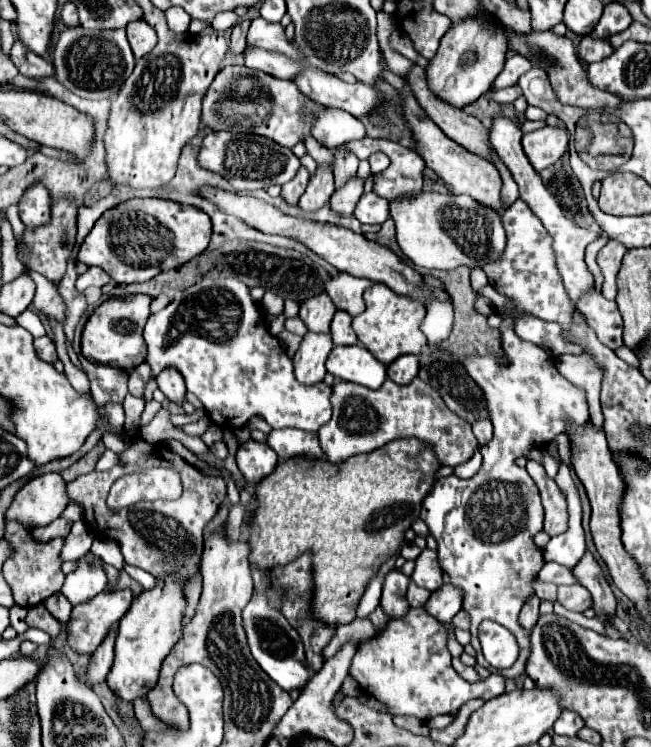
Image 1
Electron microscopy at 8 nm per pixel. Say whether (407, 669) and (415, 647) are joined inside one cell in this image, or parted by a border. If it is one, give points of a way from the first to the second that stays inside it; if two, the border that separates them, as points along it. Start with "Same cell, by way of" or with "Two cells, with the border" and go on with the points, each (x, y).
Same cell, by way of (406, 658)

